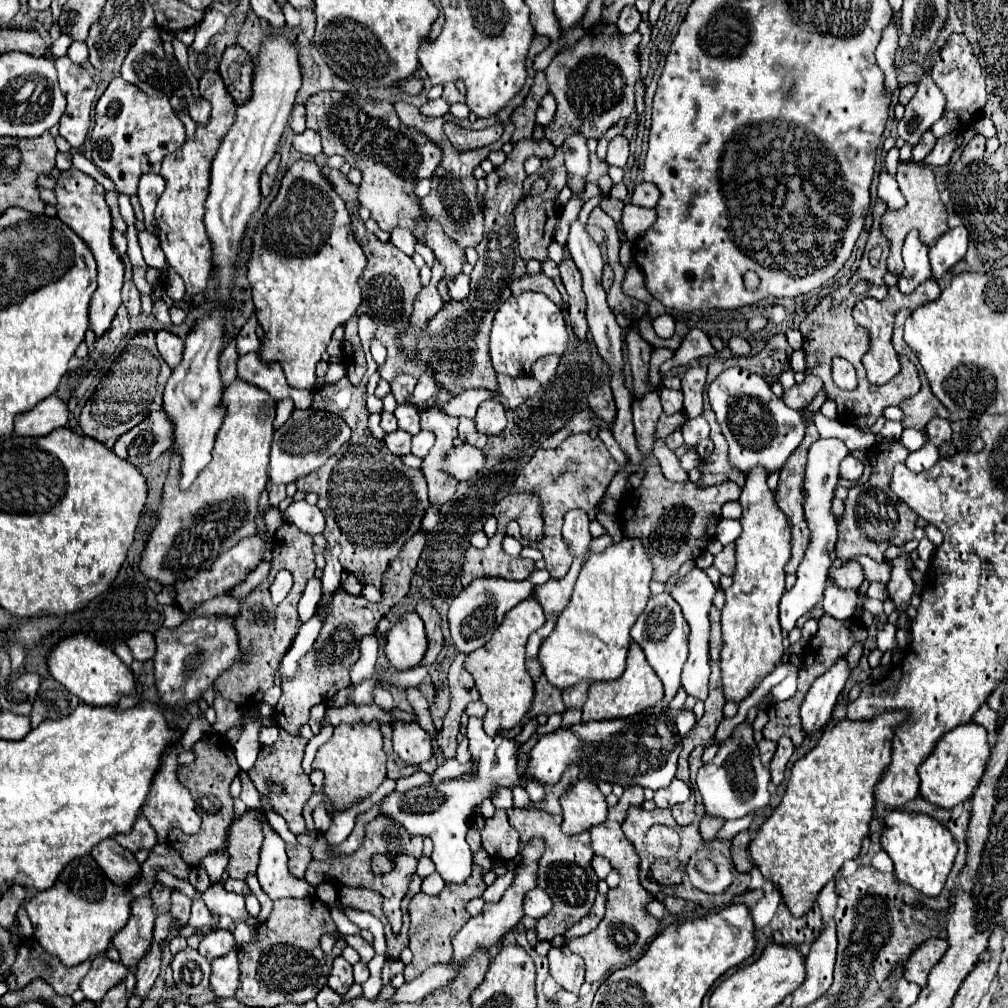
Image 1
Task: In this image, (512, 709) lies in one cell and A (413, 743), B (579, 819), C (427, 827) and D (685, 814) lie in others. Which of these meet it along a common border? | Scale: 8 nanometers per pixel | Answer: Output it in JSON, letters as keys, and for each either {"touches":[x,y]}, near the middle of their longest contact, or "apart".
{"A":"apart","B":"apart","C":{"touches":[485,731]},"D":"apart"}

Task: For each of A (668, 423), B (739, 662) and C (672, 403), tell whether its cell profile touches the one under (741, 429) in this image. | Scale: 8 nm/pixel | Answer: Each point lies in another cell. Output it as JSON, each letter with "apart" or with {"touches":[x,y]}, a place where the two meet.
{"A":"apart","B":{"touches":[760,467]},"C":"apart"}

